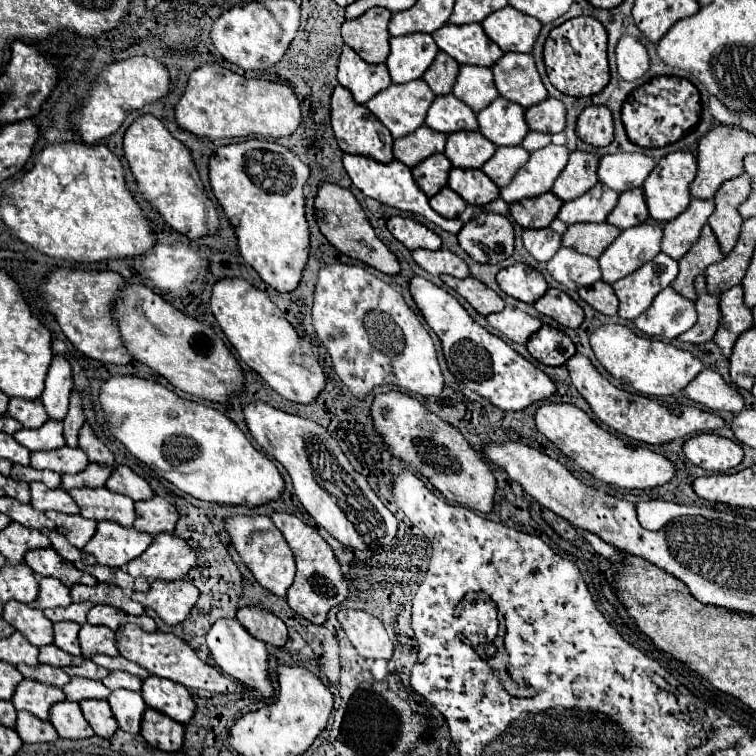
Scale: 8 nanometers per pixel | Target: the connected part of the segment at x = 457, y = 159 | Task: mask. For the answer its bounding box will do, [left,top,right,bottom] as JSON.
[445,132,497,168]

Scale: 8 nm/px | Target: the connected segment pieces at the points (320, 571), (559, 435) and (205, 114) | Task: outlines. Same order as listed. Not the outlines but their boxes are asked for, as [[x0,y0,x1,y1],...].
[[271,512,349,624],[535,404,675,488],[175,64,301,140]]

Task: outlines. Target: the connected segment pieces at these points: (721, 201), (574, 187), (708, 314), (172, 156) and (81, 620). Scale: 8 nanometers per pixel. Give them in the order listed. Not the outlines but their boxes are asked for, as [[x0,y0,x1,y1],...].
[[709,174,751,254],[551,150,599,202],[679,276,721,344],[123,116,219,240],[45,602,93,624]]

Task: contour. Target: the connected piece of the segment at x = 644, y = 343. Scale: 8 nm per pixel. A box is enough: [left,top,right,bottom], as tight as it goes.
[591,324,703,396]

